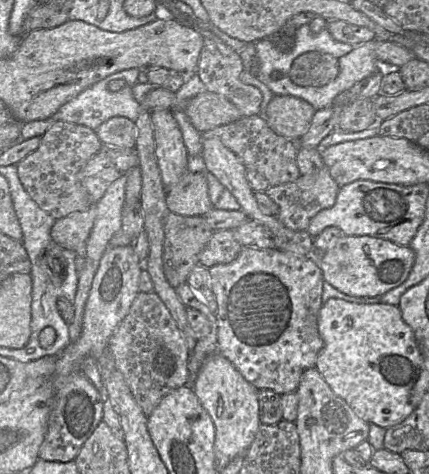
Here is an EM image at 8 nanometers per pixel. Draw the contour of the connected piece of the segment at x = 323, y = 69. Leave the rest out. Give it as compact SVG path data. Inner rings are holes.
M311 51L293 60L289 77L294 84L301 87L322 87L333 81L338 73L336 57Z

